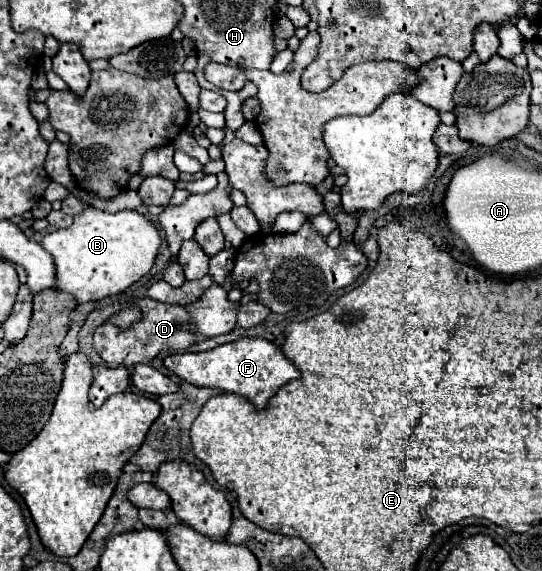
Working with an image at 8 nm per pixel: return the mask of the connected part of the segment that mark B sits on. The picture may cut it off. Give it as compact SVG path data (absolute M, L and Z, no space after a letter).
M86 208L68 228L44 234L42 248L54 256L56 290L68 292L78 304L120 294L140 280L154 264L160 248L158 230L136 210L116 214L98 208Z

